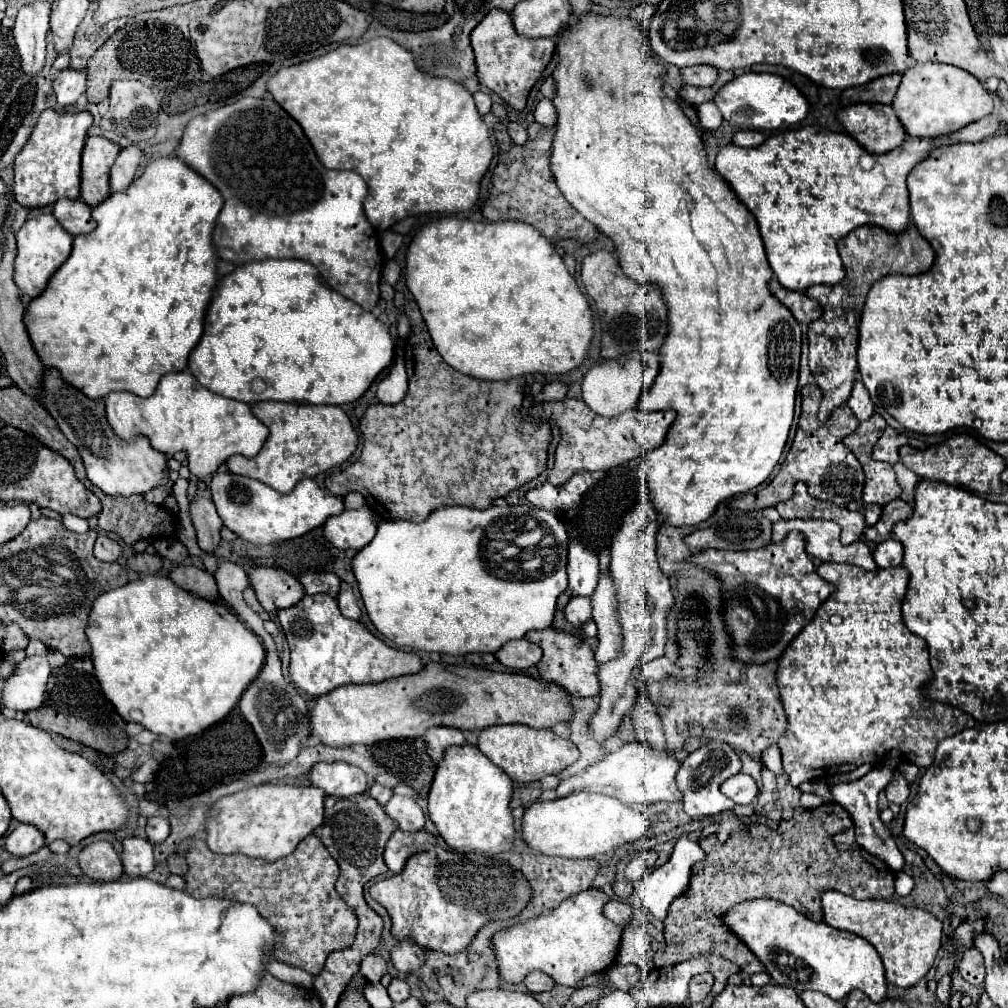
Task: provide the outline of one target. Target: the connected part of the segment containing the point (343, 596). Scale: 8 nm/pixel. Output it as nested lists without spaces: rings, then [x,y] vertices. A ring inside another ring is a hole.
[[[341,583],[341,591],[339,591],[339,597],[337,597],[337,603],[339,603],[339,609],[341,609],[341,613],[345,617],[355,619],[355,621],[361,619],[361,609],[359,609],[359,603],[357,603],[357,597],[355,597],[351,585]]]

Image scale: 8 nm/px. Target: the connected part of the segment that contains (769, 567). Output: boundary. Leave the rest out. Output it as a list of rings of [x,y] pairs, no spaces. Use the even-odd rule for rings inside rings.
[[[793,531],[785,541],[763,549],[707,549],[693,555],[693,563],[711,569],[723,579],[725,621],[733,637],[733,651],[741,661],[769,663],[779,659],[805,623],[813,619],[817,607],[831,595],[833,585],[817,575],[805,545],[805,537]]]

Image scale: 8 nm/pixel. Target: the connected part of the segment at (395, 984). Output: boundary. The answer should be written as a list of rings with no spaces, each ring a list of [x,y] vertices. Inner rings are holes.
[[[393,979],[387,991],[389,991],[389,997],[391,997],[395,1003],[401,1003],[401,1001],[405,1001],[405,999],[411,995],[409,985],[407,985],[403,979]]]

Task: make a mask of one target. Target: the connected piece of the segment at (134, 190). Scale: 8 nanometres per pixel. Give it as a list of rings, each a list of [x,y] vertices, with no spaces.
[[[157,157],[157,159],[149,161],[147,167],[143,169],[141,177],[137,177],[127,187],[127,191],[123,191],[121,195],[109,195],[107,201],[103,201],[101,205],[97,205],[93,209],[93,219],[97,221],[97,229],[93,233],[75,237],[73,251],[71,251],[67,263],[61,265],[61,269],[57,271],[57,275],[53,275],[53,279],[49,279],[49,287],[45,289],[45,295],[39,295],[35,301],[29,303],[29,319],[25,319],[25,325],[27,325],[31,343],[39,355],[39,359],[43,363],[49,363],[49,367],[57,367],[61,371],[61,375],[65,375],[65,379],[69,383],[73,383],[73,387],[83,391],[89,399],[105,397],[111,391],[131,391],[139,397],[149,397],[149,395],[153,395],[159,379],[165,373],[183,371],[187,367],[189,353],[195,349],[195,345],[199,343],[199,339],[203,335],[205,311],[211,303],[213,289],[219,281],[219,275],[217,275],[219,255],[217,255],[215,243],[213,243],[213,229],[215,229],[215,221],[217,221],[217,215],[221,209],[223,209],[223,195],[209,181],[205,181],[203,175],[199,175],[193,167],[189,167],[185,161],[181,161],[179,157]]]

